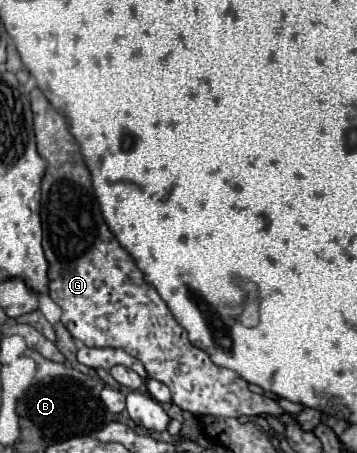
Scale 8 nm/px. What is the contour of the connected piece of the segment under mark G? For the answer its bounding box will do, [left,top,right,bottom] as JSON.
[31,91,283,417]

